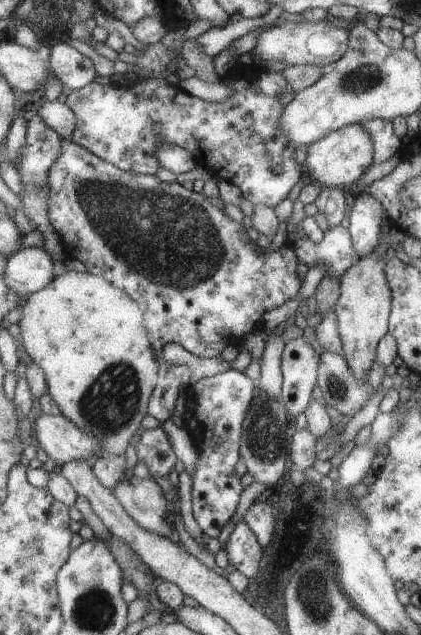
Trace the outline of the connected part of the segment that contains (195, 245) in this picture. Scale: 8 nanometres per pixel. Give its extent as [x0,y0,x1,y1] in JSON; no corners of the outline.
[47,139,300,423]

